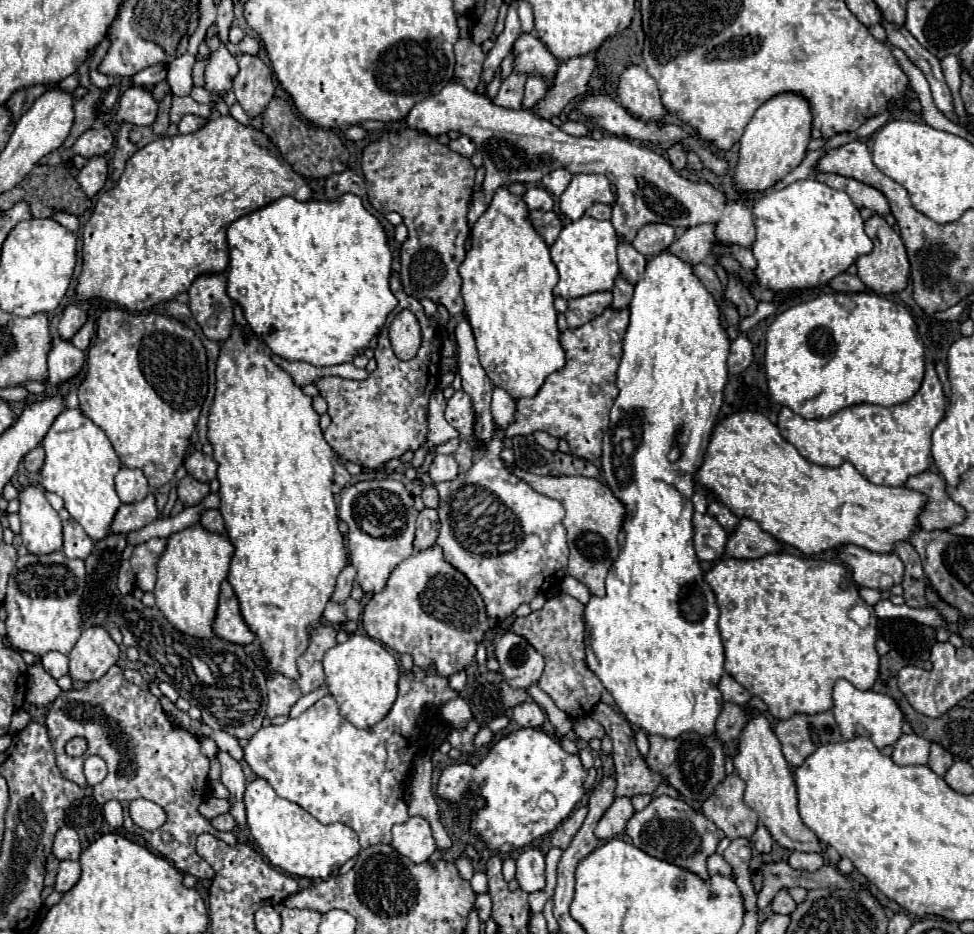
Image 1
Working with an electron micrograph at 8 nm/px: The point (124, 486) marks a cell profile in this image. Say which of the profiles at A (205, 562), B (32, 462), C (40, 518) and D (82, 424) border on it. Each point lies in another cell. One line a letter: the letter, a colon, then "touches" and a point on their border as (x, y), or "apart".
A: apart
B: apart
C: apart
D: touches (115, 486)

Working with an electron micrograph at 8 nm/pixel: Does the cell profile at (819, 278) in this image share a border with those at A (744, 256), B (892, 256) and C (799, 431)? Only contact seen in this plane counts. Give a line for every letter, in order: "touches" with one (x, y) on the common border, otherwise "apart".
A: touches (755, 258)
B: touches (869, 238)
C: apart

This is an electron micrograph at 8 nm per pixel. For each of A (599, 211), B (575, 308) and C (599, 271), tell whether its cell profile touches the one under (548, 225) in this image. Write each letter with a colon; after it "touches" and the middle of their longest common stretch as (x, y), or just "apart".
A: apart
B: apart
C: touches (557, 236)

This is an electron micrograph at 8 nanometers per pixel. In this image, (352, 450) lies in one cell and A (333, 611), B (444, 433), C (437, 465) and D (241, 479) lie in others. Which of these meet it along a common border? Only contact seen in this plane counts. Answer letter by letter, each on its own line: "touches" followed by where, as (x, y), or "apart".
A: apart
B: touches (426, 421)
C: apart
D: touches (328, 444)

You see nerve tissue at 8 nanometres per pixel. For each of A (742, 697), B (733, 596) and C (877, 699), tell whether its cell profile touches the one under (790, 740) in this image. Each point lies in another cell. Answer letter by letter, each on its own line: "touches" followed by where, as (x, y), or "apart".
A: apart
B: touches (805, 714)
C: touches (837, 725)

